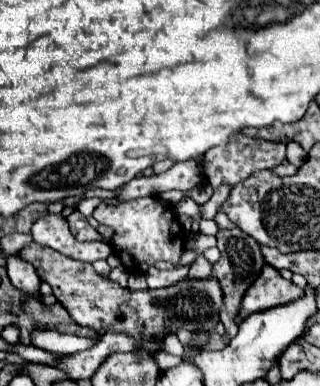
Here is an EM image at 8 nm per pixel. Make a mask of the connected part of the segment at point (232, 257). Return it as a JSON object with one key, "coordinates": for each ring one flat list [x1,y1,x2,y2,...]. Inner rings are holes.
{"coordinates":[[218,209,218,213,214,215,214,221,218,225,218,233,216,233,216,239,218,239,218,249,220,249,220,259,212,265,212,275,214,279,218,279,222,291,224,291,224,307,220,307,220,321,224,323,226,327,226,335,222,337,218,334,210,336,210,341,204,346,205,350,222,350,226,345,226,339,232,339,236,337,236,315,238,315,238,309,240,309,240,303,242,303,242,297,246,293,246,289,256,281,256,277,260,275,262,267,264,267,264,259,262,259,262,253,260,253,260,243,256,239,252,239,250,235,246,235,244,231,240,231,240,227,236,227,228,215]]}

